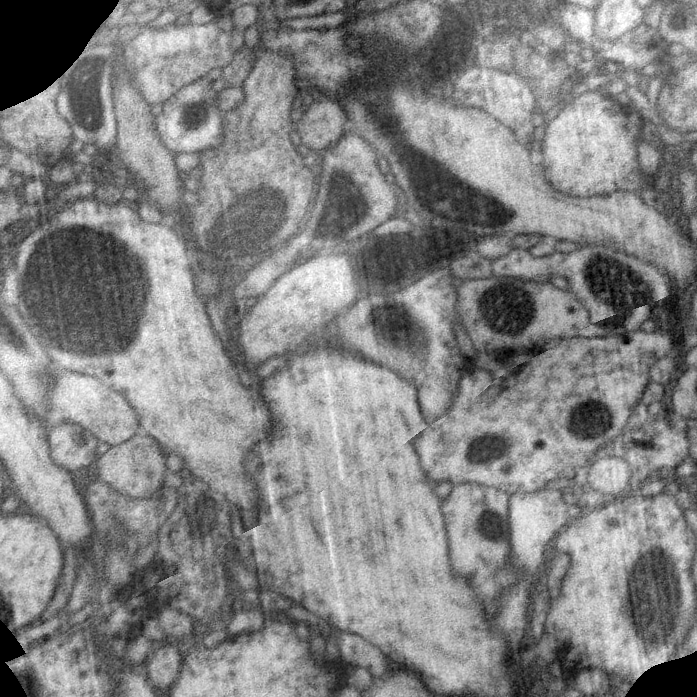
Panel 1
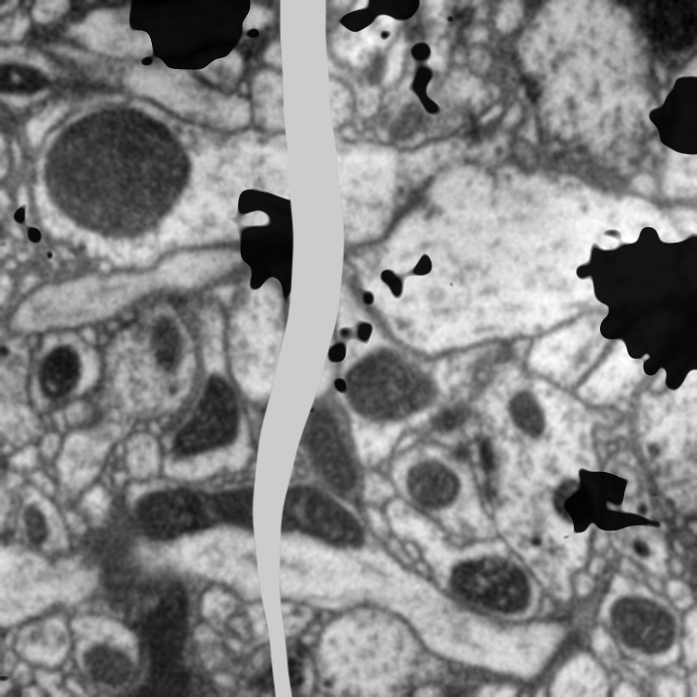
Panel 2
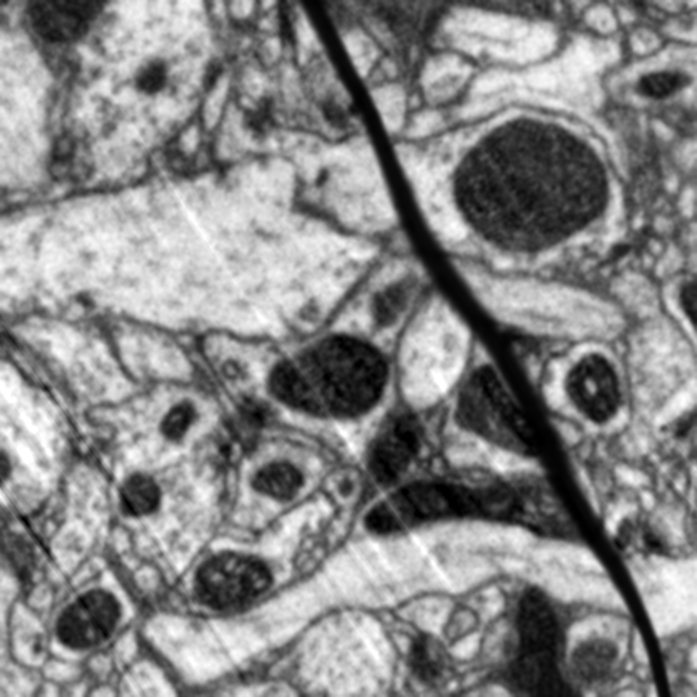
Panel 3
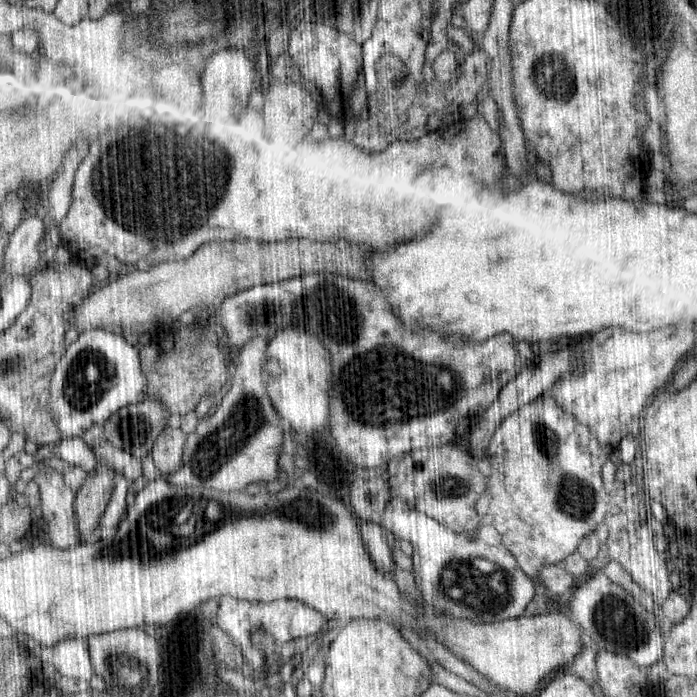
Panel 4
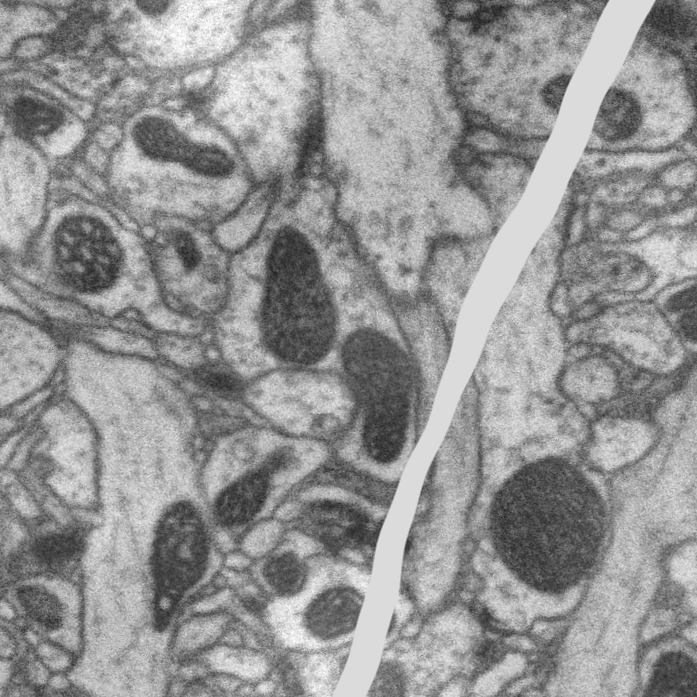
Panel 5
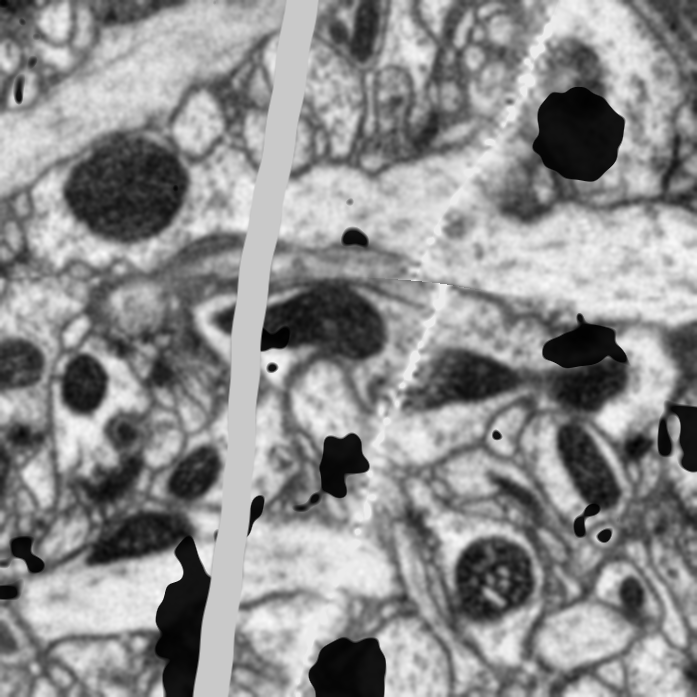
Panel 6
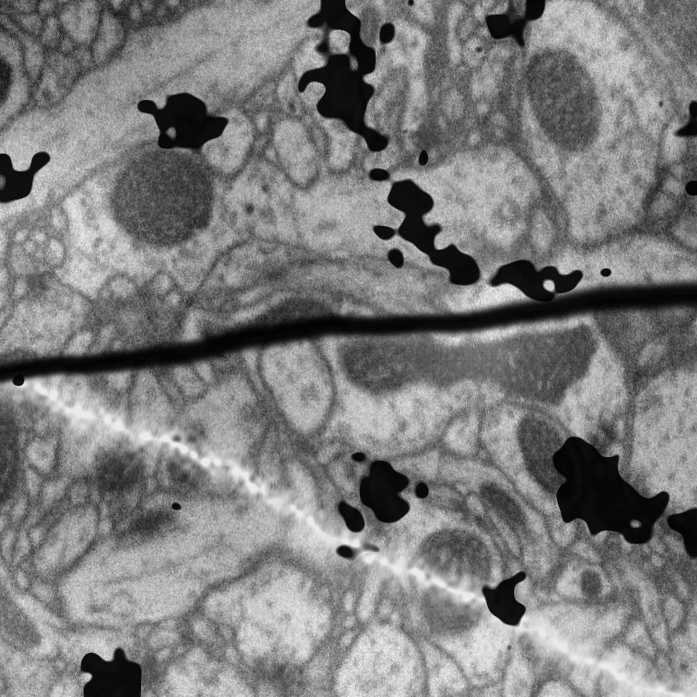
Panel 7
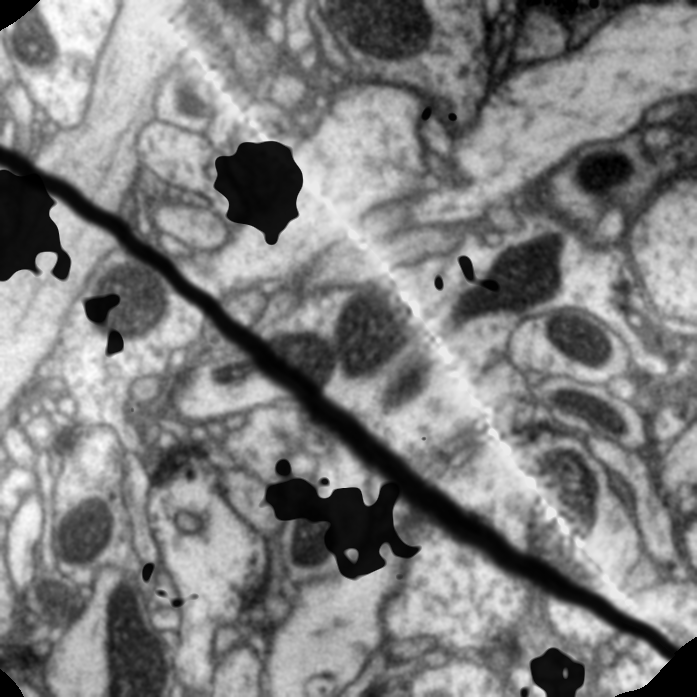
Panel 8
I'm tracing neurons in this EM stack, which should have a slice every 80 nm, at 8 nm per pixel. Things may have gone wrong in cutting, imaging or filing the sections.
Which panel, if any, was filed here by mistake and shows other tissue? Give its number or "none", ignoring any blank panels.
none

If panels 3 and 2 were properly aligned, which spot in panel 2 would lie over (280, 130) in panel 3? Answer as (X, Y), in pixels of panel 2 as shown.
(460, 141)

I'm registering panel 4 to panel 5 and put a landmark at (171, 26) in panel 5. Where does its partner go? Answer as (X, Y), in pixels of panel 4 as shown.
(685, 467)

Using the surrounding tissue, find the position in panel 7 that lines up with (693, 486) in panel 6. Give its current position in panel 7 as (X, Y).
(653, 477)

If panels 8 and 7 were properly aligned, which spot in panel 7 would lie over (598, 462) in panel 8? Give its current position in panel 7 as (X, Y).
(499, 573)

